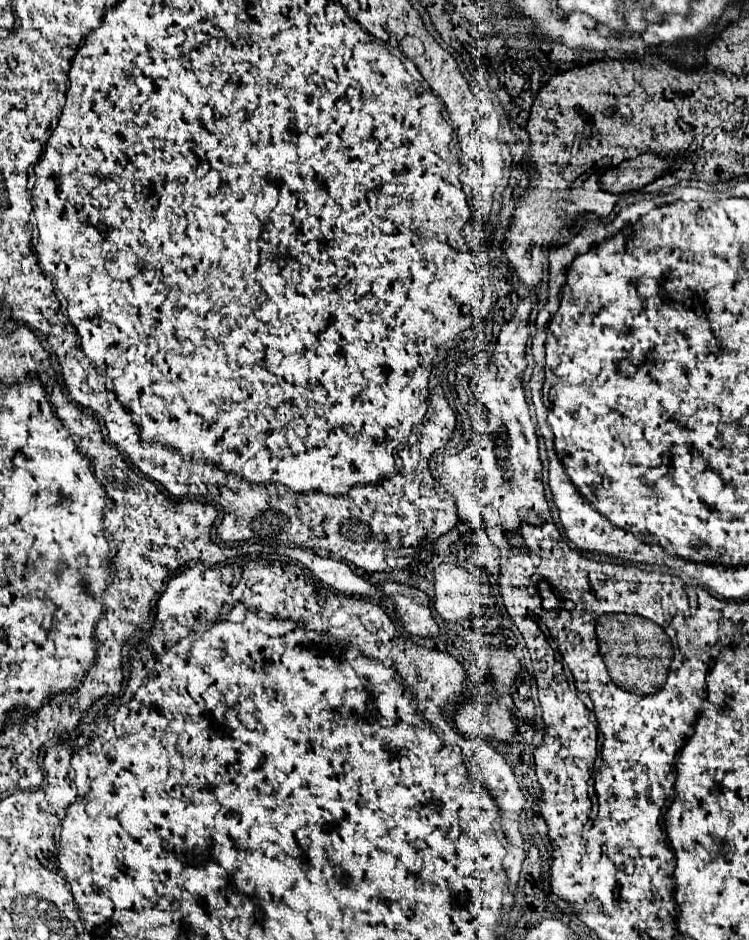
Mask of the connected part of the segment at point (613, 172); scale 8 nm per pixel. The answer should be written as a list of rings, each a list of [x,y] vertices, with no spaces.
[[[644,153],[620,163],[618,167],[608,169],[600,177],[598,185],[602,191],[608,191],[608,193],[630,193],[652,183],[654,179],[664,175],[664,171],[670,167],[672,163],[666,163],[664,157]]]

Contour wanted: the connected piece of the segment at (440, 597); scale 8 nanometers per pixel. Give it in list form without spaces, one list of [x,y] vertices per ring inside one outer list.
[[[440,563],[434,567],[434,609],[446,621],[468,617],[480,597],[480,581],[470,571],[452,563]]]

